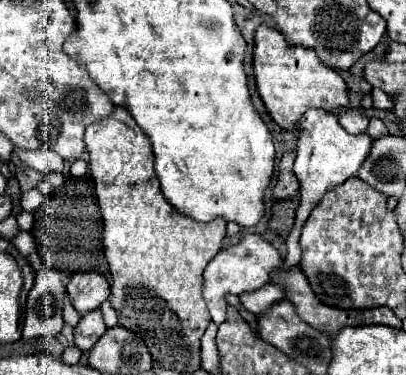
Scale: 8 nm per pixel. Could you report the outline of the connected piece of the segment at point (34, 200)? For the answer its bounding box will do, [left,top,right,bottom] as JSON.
[21,188,45,212]

